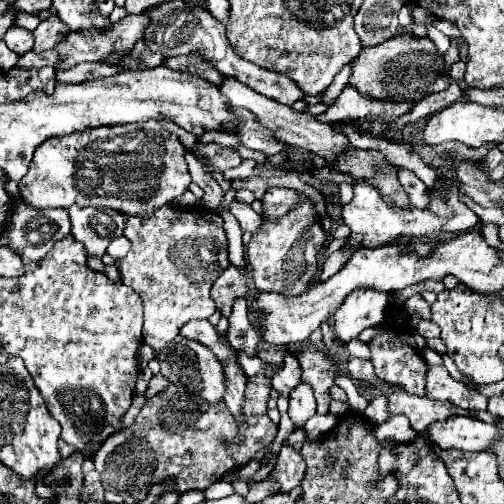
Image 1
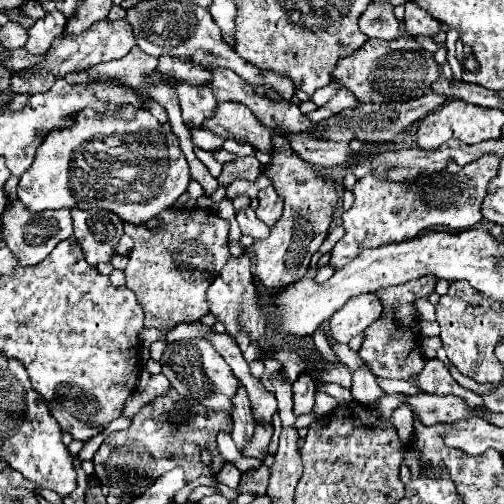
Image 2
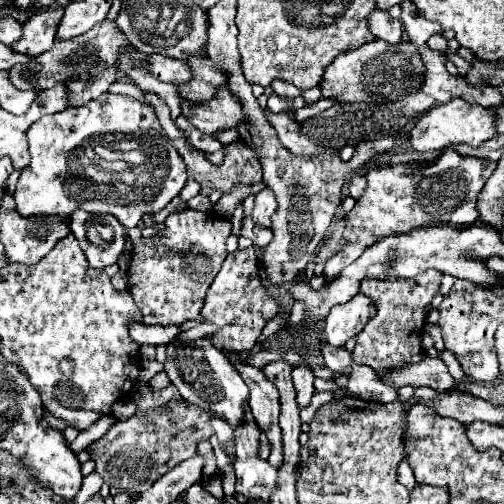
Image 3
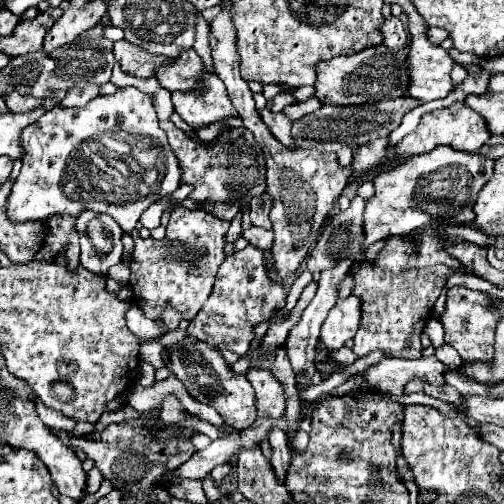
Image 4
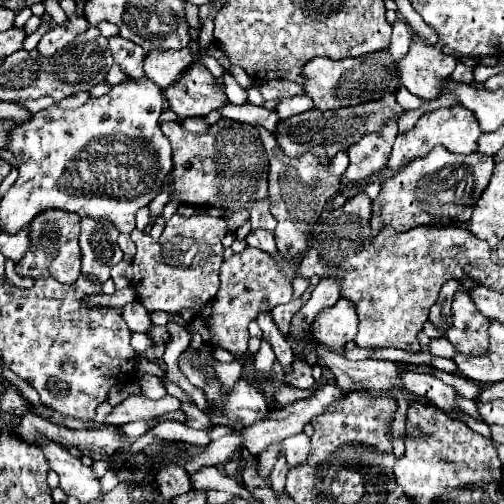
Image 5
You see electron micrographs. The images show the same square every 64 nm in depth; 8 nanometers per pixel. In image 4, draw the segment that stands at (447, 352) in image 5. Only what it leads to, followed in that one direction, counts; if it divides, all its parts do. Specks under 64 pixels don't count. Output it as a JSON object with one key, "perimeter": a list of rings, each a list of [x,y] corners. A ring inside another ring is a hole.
{"perimeter":[[[442,344],[440,348],[436,348],[436,356],[438,356],[438,358],[440,358],[452,372],[460,372],[460,368],[462,368],[462,360],[460,360],[458,352],[456,352],[452,346]]]}

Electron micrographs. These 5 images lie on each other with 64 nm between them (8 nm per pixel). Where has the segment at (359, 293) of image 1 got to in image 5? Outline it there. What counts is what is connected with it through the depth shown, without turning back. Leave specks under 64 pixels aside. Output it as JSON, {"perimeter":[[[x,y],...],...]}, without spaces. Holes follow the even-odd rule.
{"perimeter":[[[340,298],[336,302],[336,306],[320,312],[320,320],[316,320],[316,340],[318,340],[318,344],[322,344],[330,350],[342,350],[346,346],[346,342],[354,340],[356,332],[358,332],[356,306],[354,306],[354,302],[350,302],[346,298]]]}

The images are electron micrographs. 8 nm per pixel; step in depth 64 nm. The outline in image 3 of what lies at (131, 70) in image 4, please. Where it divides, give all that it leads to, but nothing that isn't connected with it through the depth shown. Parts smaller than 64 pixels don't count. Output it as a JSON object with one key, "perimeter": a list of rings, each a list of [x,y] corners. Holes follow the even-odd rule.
{"perimeter":[[[152,54],[152,56],[148,56],[148,60],[150,60],[152,76],[160,78],[162,82],[168,82],[168,84],[182,82],[184,84],[192,76],[190,66],[184,60],[172,60],[172,58],[162,56],[162,54]]]}

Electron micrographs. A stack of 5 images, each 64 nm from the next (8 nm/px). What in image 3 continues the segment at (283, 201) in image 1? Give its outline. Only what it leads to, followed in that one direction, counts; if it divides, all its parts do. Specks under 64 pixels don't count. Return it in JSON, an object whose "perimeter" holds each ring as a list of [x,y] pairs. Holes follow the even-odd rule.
{"perimeter":[[[264,188],[262,192],[256,194],[256,204],[254,204],[252,218],[254,218],[258,224],[270,228],[270,216],[276,212],[276,208],[278,208],[278,202],[276,202],[276,198],[274,198],[274,192],[272,192],[270,188]]]}

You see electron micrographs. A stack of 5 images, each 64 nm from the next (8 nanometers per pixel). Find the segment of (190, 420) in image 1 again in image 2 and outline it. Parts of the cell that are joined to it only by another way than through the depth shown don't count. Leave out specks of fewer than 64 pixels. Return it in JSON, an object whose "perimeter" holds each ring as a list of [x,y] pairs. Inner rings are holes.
{"perimeter":[[[170,388],[166,394],[148,402],[134,416],[128,430],[112,432],[106,438],[94,456],[96,476],[100,484],[106,486],[114,496],[142,496],[144,488],[148,488],[152,480],[176,466],[182,466],[186,472],[192,468],[202,468],[204,450],[212,456],[208,472],[216,474],[226,464],[216,446],[218,432],[232,432],[232,418],[228,412],[204,408],[202,404],[196,404],[196,400],[180,396],[174,388]],[[256,422],[256,428],[254,428],[254,436],[250,440],[248,446],[242,448],[242,456],[254,456],[254,458],[264,458],[266,456],[266,450],[268,450],[268,444],[270,444],[270,438],[272,438],[272,426],[266,424],[266,422]]]}

